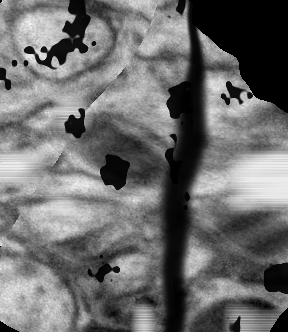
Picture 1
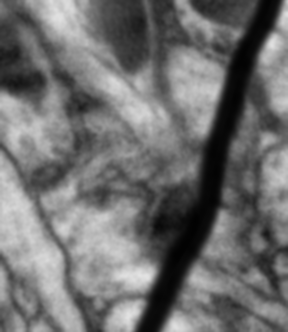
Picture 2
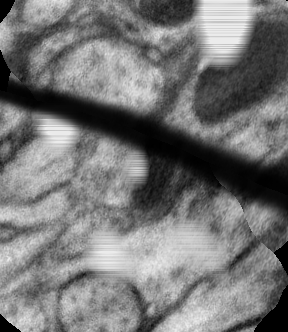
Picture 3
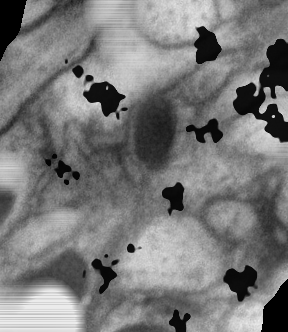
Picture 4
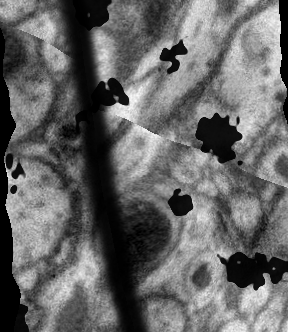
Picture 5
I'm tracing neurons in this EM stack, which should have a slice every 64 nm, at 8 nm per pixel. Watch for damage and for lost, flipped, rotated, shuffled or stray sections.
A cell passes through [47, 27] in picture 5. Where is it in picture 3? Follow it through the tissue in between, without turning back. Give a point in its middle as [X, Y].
[48, 6]

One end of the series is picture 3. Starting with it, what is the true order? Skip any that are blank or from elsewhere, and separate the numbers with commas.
3, 4, 2, 1, 5

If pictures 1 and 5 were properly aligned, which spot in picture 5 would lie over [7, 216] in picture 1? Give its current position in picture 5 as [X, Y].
[44, 265]

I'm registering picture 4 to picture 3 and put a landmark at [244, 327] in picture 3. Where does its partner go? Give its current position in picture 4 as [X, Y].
[30, 23]

